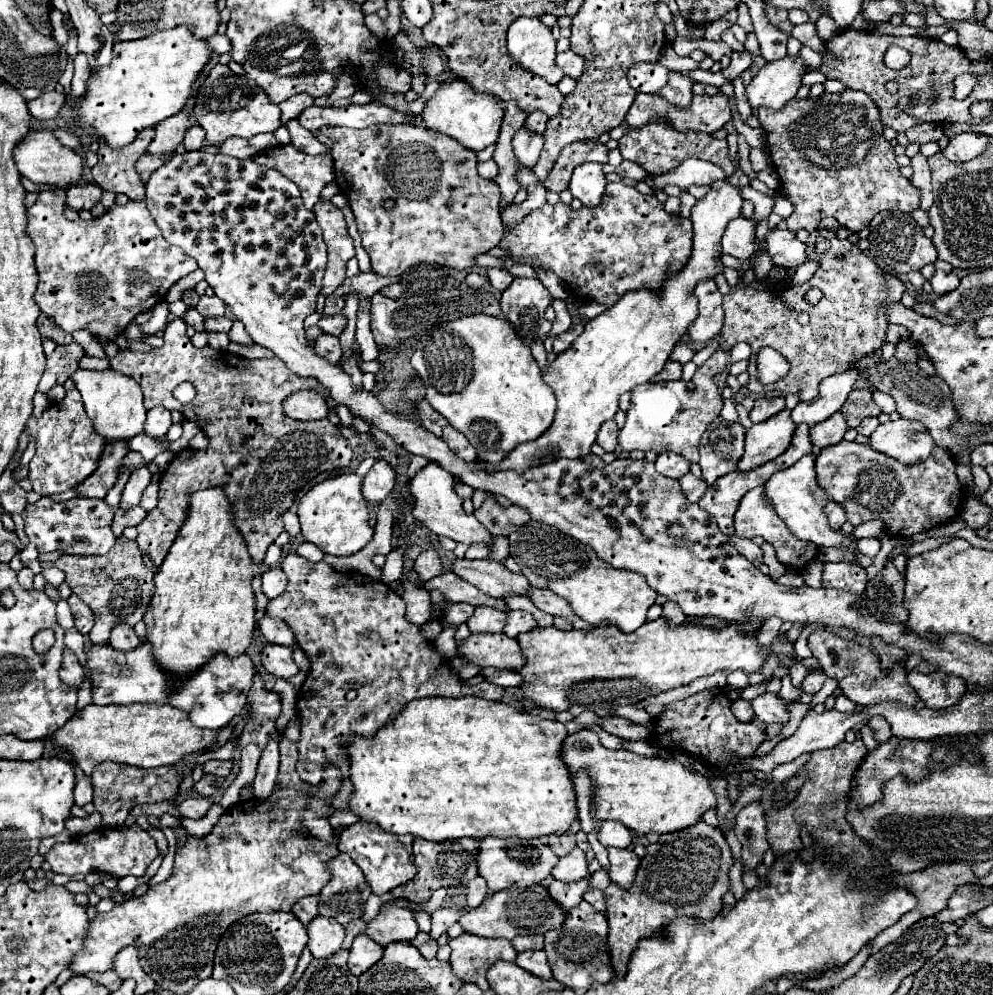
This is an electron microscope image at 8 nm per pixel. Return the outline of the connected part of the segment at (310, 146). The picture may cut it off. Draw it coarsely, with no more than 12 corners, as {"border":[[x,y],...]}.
{"border":[[287,123],[291,143],[307,155],[329,151],[311,131],[297,123]]}

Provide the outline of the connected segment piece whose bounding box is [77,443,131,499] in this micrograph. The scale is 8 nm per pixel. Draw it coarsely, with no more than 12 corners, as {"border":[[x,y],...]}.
{"border":[[107,443],[97,471],[79,495],[105,499],[129,443]]}

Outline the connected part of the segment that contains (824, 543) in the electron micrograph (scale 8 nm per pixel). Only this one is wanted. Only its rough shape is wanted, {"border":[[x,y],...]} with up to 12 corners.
{"border":[[815,453],[777,471],[765,495],[787,527],[817,547],[843,547],[855,543],[831,529],[823,513]]}

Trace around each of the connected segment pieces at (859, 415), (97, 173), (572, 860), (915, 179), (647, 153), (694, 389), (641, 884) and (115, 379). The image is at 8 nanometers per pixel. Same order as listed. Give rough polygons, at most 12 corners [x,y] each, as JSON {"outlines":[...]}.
{"outlines":[[[853,389],[841,407],[847,425],[857,427],[881,409],[871,391]],[[147,127],[119,149],[101,143],[93,181],[105,191],[143,201],[135,163],[155,133]],[[579,847],[559,859],[551,875],[563,883],[591,877]],[[911,157],[911,185],[919,189],[921,209],[933,203],[927,159]],[[651,119],[619,139],[623,159],[663,175],[705,159],[731,175],[727,141]],[[715,351],[691,381],[631,391],[619,445],[699,459],[721,415],[713,381],[731,365]],[[719,827],[661,835],[635,885],[603,895],[617,979],[671,919],[713,919],[729,891]],[[77,369],[95,431],[107,441],[143,431],[141,387],[119,371]]]}

